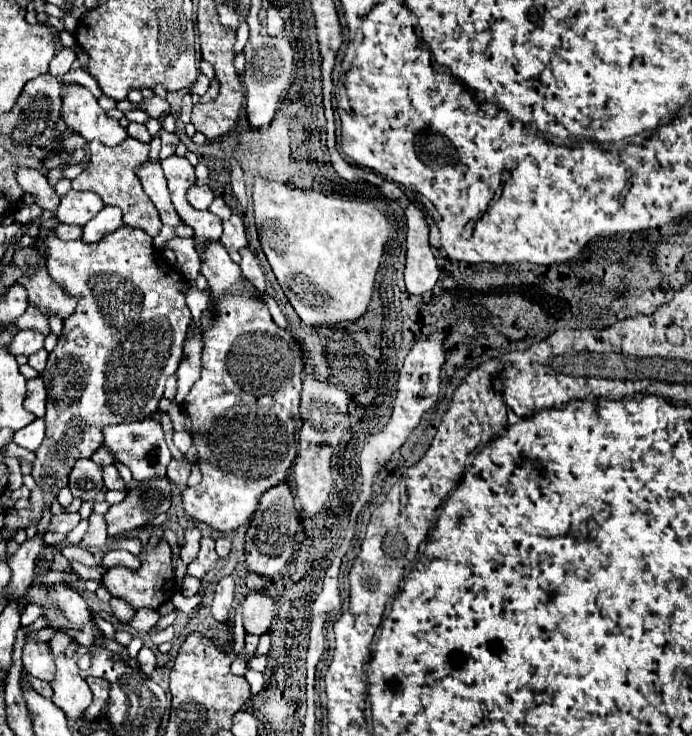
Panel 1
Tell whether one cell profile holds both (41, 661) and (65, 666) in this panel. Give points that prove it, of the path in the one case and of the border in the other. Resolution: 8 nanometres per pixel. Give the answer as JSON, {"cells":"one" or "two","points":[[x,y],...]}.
{"cells":"two","points":[[48,643],[51,656],[53,656],[53,660],[55,663],[54,678],[49,682]]}

